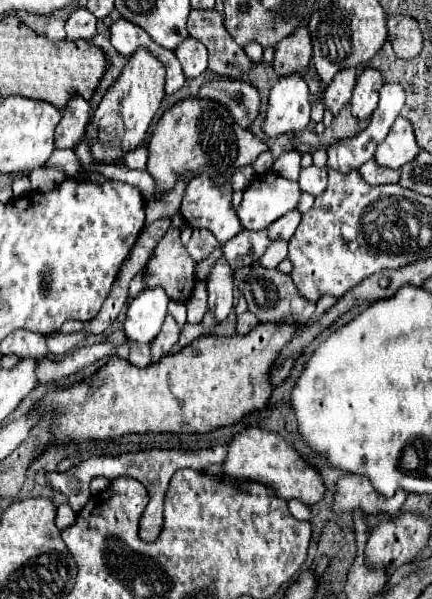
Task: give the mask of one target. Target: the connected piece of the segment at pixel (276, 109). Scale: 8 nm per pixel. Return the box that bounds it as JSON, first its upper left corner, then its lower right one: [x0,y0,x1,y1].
[262,74,310,138]

